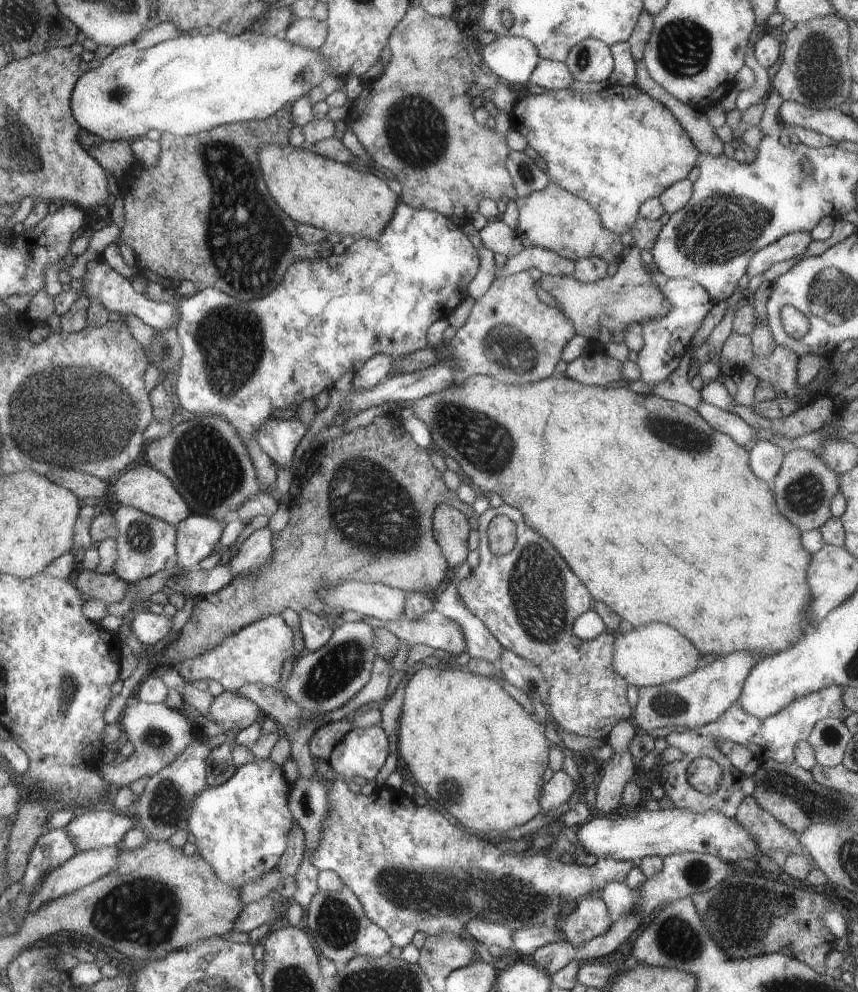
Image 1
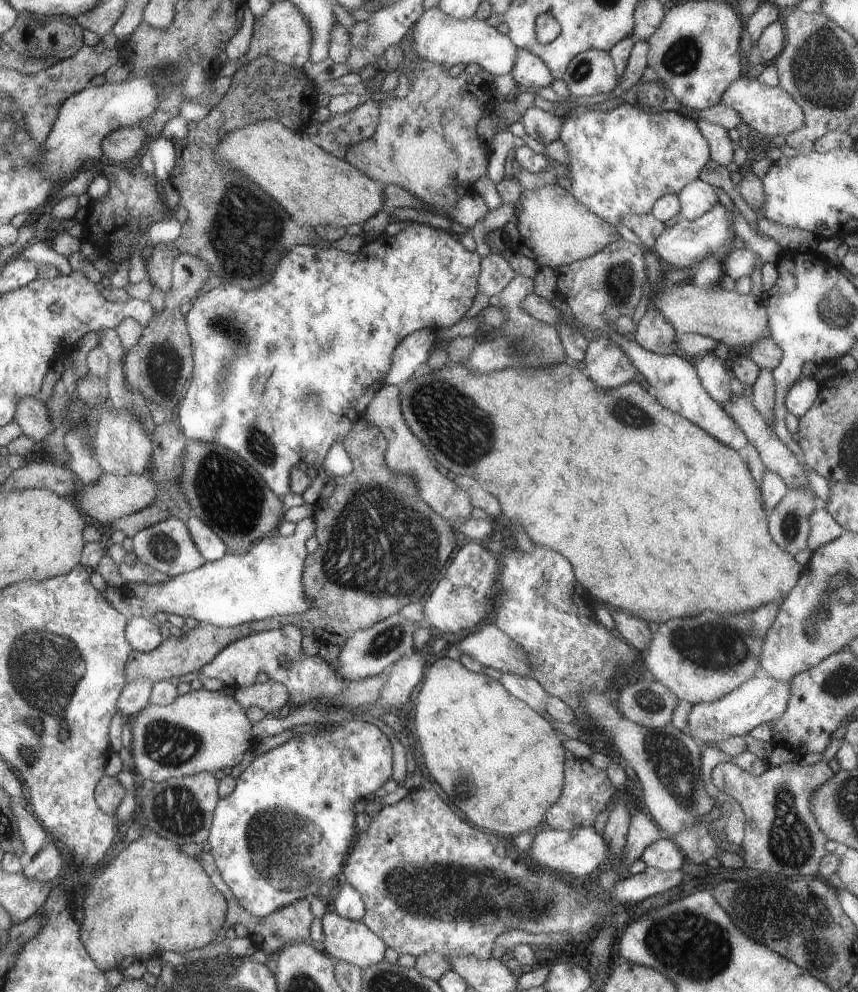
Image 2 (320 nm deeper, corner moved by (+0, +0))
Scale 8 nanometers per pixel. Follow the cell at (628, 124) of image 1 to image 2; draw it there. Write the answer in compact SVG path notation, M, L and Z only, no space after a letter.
M624 103L610 112L589 110L578 117L567 117L561 111L563 125L559 139L566 145L572 179L571 193L589 211L608 221L612 226L629 214L650 213L655 202L670 193L679 193L686 185L698 180L700 170L711 160L707 138L700 132L697 121L680 111L648 113Z

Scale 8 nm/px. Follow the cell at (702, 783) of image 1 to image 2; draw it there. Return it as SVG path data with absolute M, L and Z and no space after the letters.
M832 739L823 752L822 760L815 763L814 766L802 766L800 763L792 761L780 766L766 766L765 771L758 776L744 771L731 762L717 764L712 769L712 782L722 792L736 799L745 814L744 838L740 845L746 853L746 867L754 870L754 872L762 872L762 874L769 876L799 877L812 875L816 877L819 874L820 861L823 856L828 854L826 842L829 841L829 838L818 826L815 814L810 808L810 801L814 791L835 774L828 766L828 760L836 756L838 748L841 746L842 740Z

